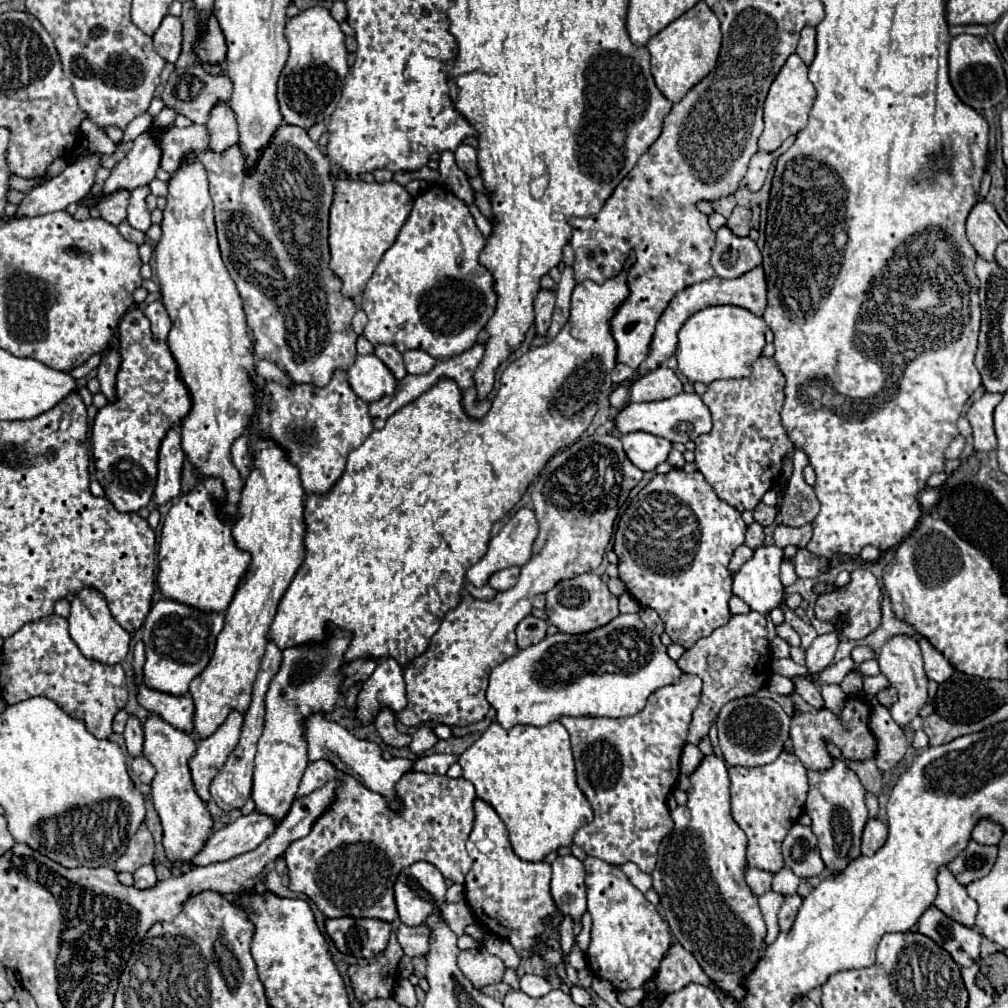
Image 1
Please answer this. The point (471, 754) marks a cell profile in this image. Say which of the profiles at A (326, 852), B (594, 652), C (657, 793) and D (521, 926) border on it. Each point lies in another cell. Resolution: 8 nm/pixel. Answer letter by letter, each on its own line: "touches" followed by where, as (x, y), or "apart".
A: touches (470, 782)
B: touches (523, 724)
C: touches (576, 780)
D: touches (507, 831)

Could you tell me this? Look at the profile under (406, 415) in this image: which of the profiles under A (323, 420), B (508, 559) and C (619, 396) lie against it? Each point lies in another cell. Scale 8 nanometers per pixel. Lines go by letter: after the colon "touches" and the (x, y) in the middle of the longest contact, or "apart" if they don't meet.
A: touches (344, 467)
B: touches (477, 560)
C: touches (608, 395)

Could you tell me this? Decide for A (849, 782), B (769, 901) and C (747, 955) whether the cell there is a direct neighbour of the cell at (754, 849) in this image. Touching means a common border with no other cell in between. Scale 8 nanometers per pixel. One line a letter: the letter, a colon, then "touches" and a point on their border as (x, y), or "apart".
A: touches (808, 790)
B: apart
C: touches (734, 819)

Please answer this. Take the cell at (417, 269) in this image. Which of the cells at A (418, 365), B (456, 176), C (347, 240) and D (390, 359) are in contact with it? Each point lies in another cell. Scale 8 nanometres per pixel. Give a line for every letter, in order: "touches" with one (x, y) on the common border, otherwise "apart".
A: touches (422, 350)
B: touches (458, 197)
C: touches (388, 247)
D: touches (390, 344)

